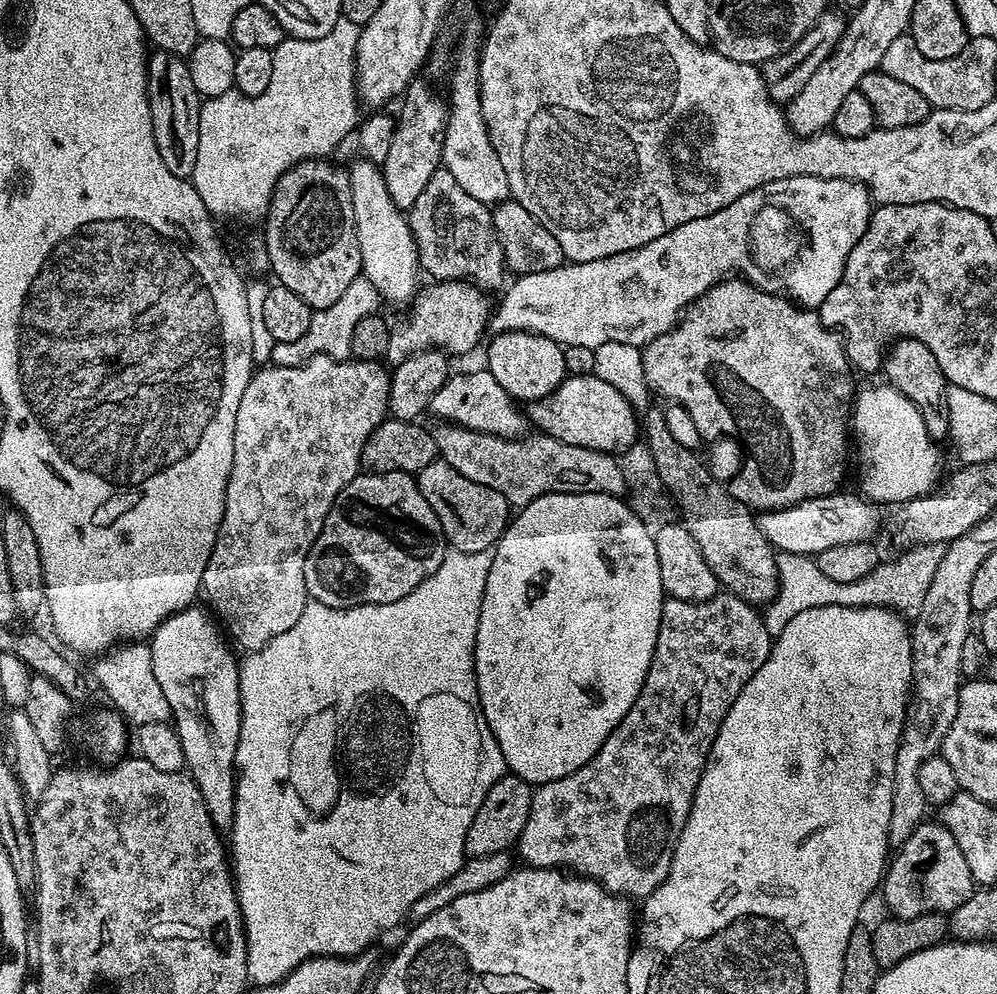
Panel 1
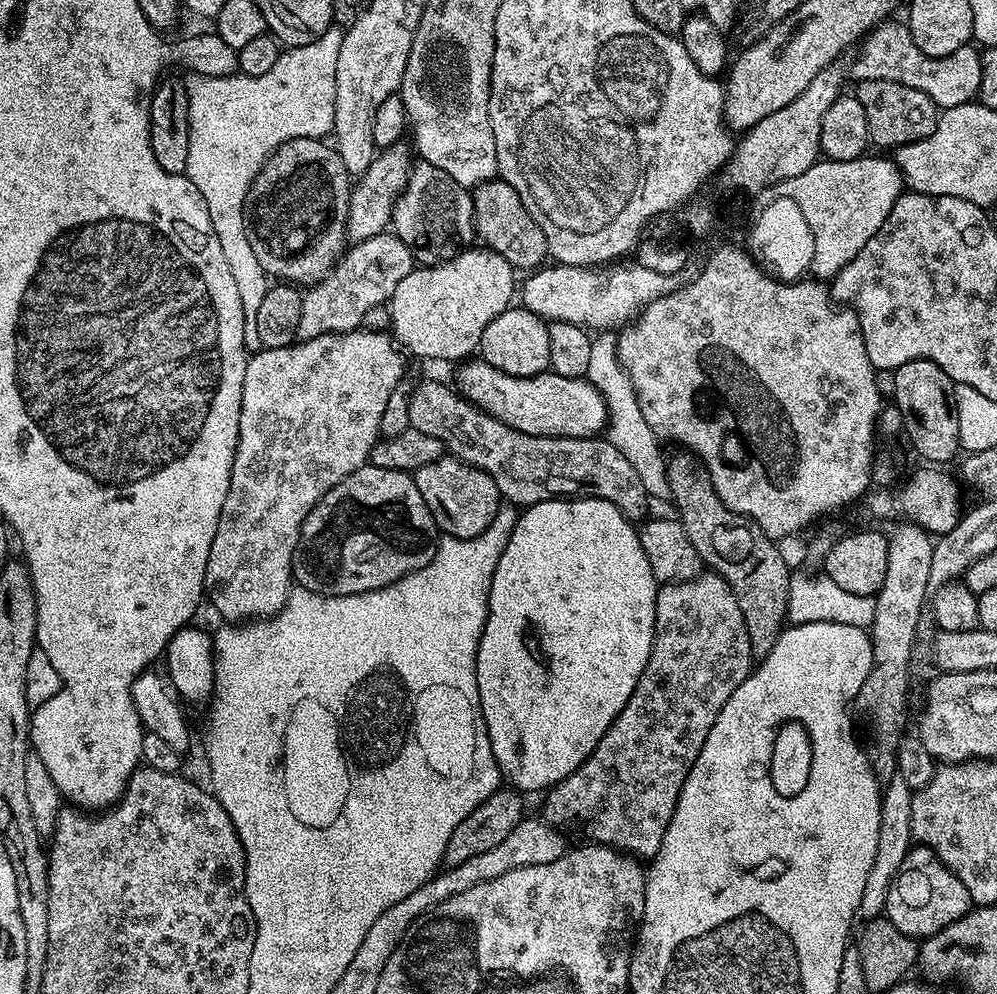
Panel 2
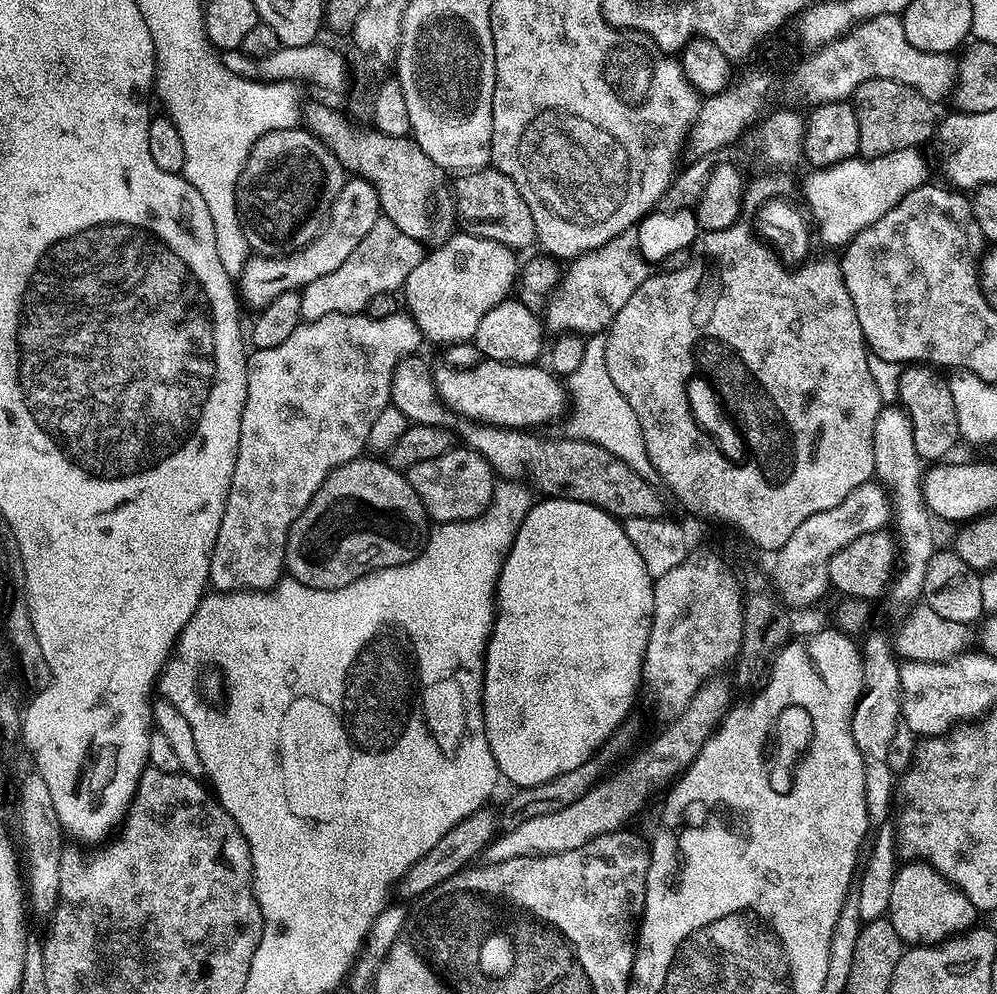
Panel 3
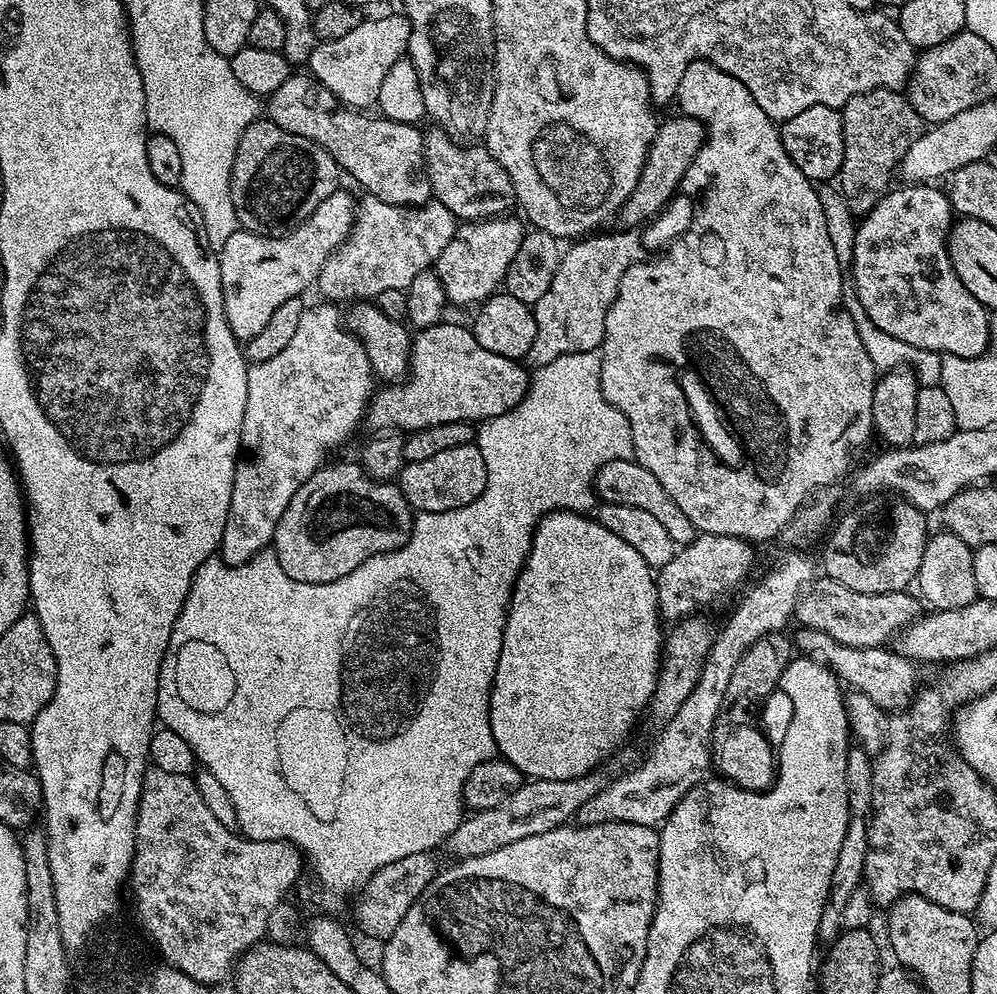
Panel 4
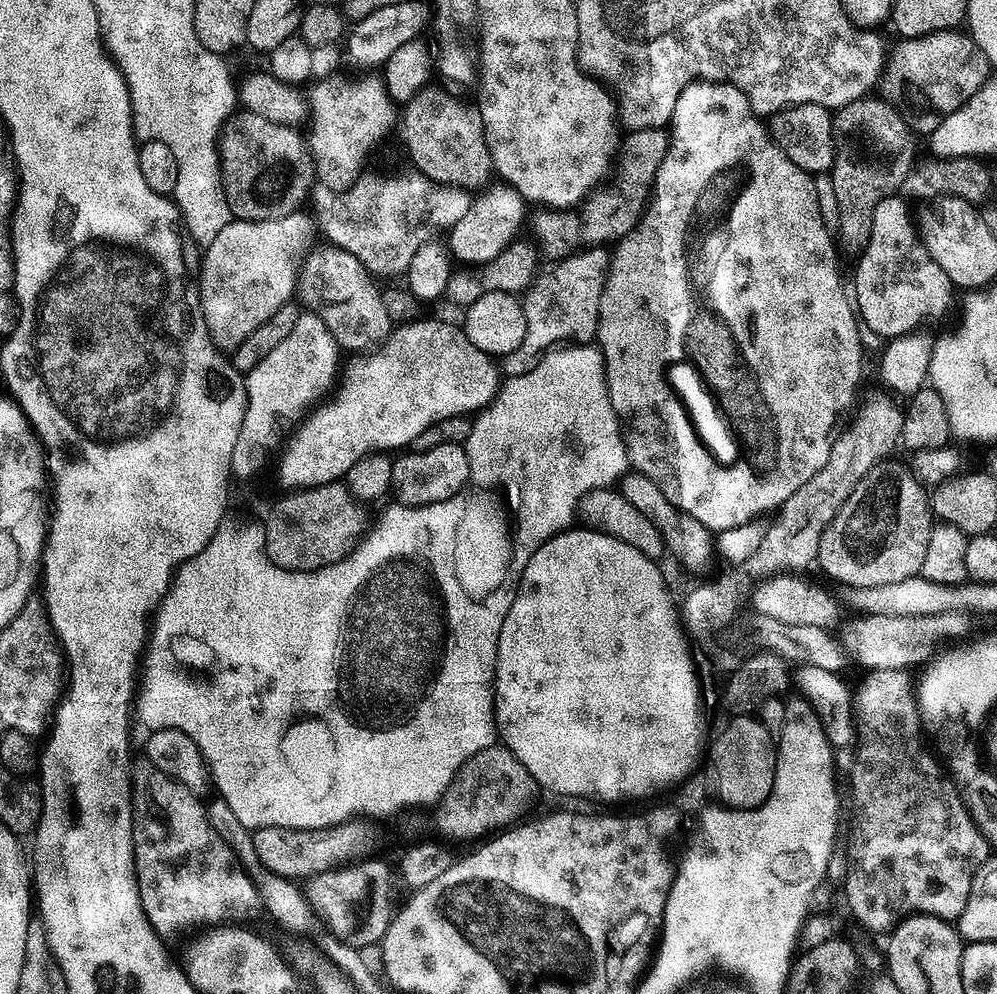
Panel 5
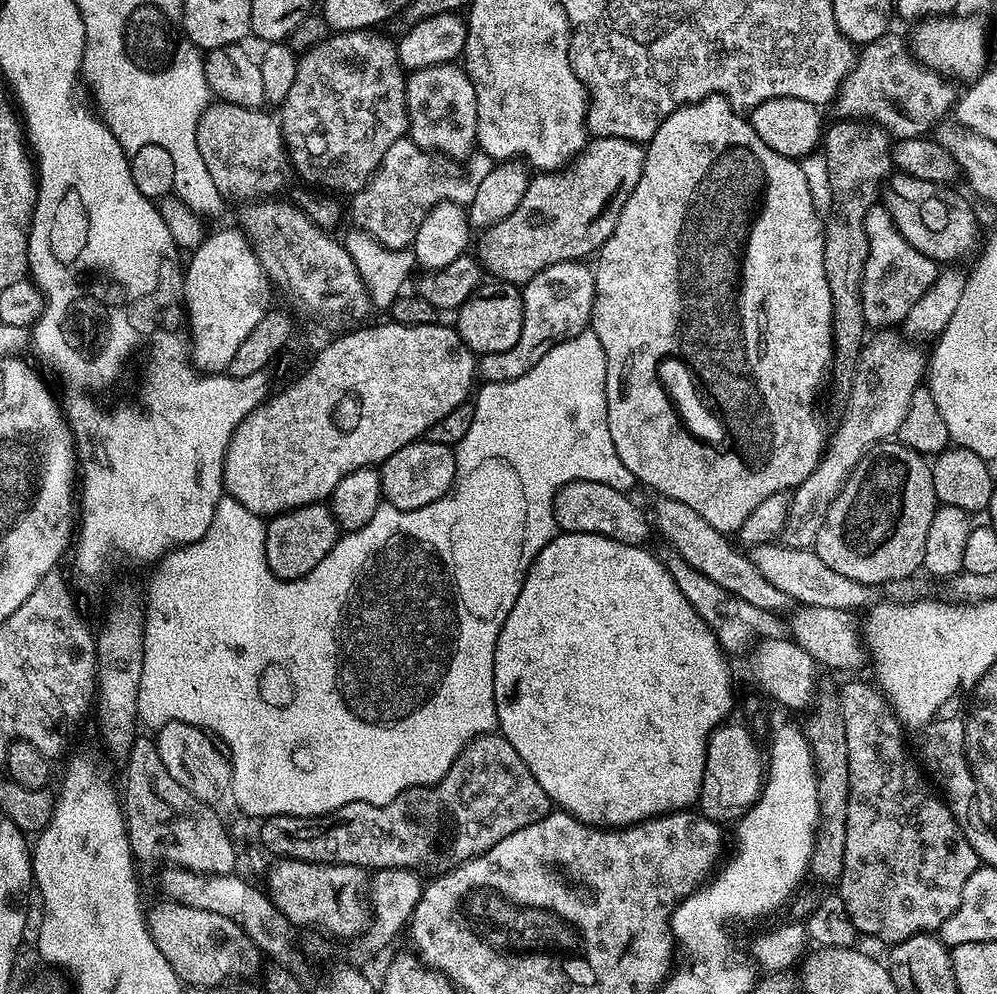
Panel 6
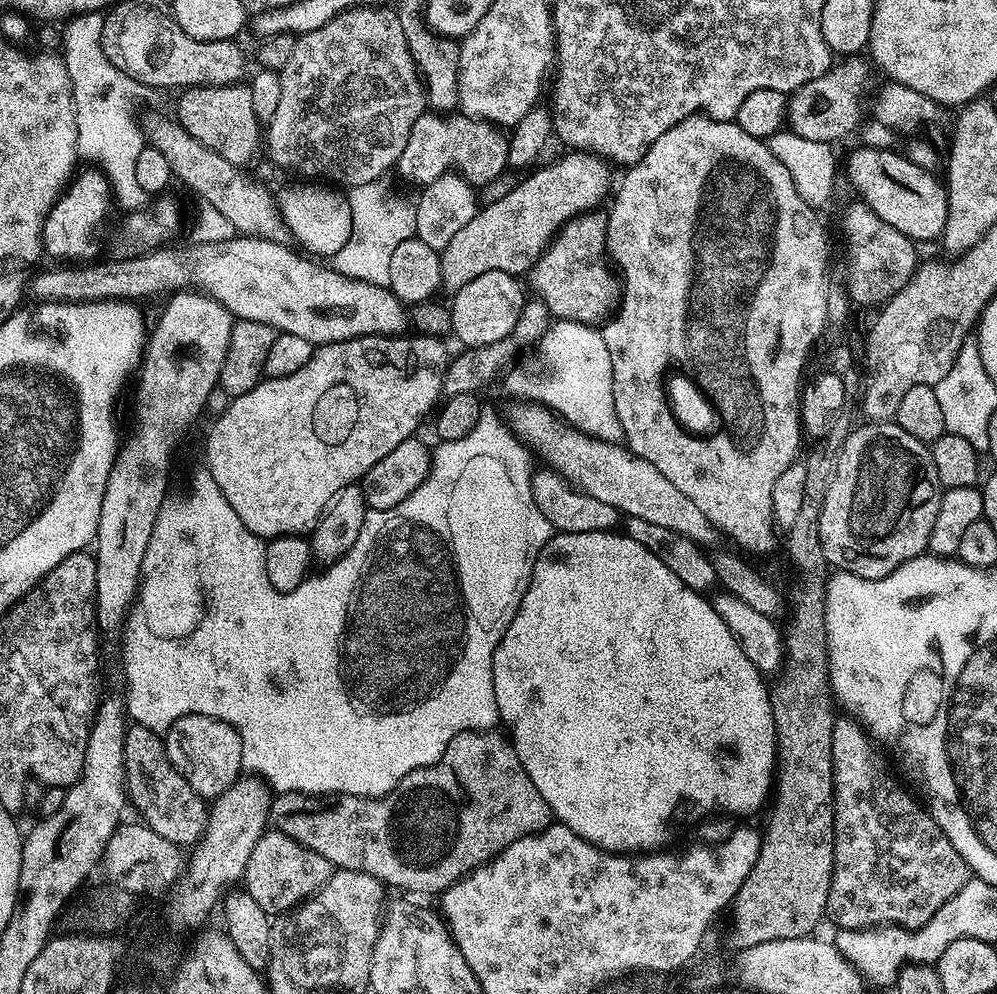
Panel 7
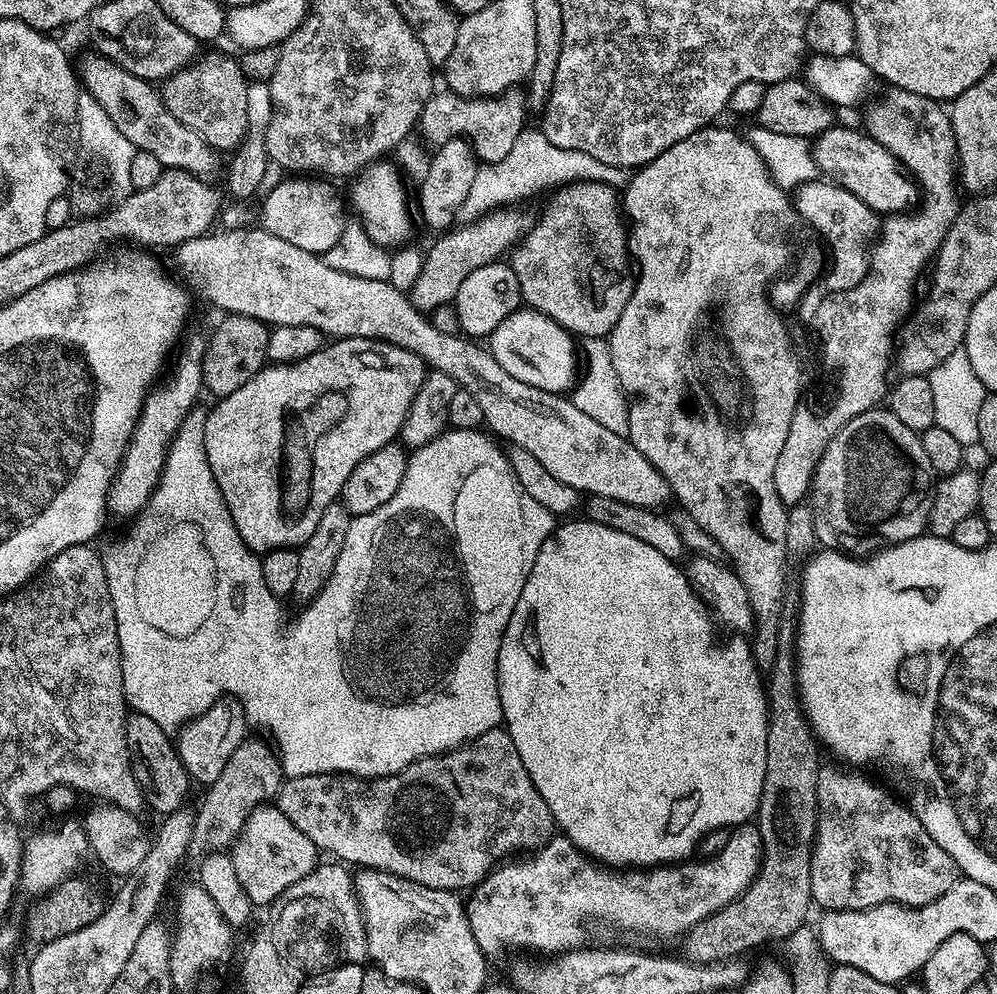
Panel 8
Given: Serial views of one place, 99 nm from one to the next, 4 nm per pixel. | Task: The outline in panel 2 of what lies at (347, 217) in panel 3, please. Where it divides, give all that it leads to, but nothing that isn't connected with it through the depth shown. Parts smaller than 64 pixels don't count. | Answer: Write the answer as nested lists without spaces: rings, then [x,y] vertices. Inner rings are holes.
[[[401,142],[383,149],[371,167],[355,181],[348,207],[349,241],[355,242],[376,236],[391,225],[392,211],[408,184],[408,175],[412,173],[414,163],[413,149],[409,145],[408,149],[406,145],[407,143]]]

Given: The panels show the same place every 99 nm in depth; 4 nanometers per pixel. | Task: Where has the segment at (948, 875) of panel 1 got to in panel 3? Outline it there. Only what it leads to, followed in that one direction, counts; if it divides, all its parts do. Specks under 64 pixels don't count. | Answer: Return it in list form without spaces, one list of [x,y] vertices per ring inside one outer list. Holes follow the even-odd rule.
[[[908,862],[899,869],[894,878],[894,886],[890,890],[890,906],[887,919],[894,926],[898,938],[908,946],[931,946],[943,944],[957,934],[967,933],[968,929],[977,923],[978,913],[970,900],[948,880],[942,878],[928,864],[923,862]]]

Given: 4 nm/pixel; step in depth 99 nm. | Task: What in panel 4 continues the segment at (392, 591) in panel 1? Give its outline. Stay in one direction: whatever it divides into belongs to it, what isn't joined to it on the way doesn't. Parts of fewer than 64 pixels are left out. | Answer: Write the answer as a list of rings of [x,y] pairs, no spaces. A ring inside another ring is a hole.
[[[325,463],[290,498],[290,506],[278,518],[278,526],[272,535],[271,551],[276,553],[278,562],[294,582],[325,584],[334,582],[350,570],[358,570],[366,558],[374,558],[380,552],[401,548],[412,533],[414,510],[406,502],[399,483],[387,480],[371,480],[359,463]]]

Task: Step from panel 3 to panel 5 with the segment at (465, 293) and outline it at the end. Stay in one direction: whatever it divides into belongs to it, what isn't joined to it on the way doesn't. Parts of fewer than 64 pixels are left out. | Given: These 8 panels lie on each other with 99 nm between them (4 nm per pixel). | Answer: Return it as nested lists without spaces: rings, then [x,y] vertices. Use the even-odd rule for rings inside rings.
[[[494,182],[487,185],[473,197],[470,210],[455,223],[452,229],[449,229],[448,248],[451,255],[457,261],[464,261],[461,262],[464,264],[481,264],[495,258],[515,241],[518,228],[523,220],[525,223],[527,208],[522,196],[507,183]]]

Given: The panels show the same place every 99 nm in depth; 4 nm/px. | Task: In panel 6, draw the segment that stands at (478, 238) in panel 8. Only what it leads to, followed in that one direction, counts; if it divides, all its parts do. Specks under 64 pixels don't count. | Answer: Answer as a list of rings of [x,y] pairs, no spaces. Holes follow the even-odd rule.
[[[597,136],[587,141],[584,151],[573,156],[570,163],[559,170],[544,170],[539,174],[533,175],[529,182],[528,189],[522,196],[517,208],[513,213],[506,215],[496,224],[492,224],[483,229],[480,235],[480,254],[478,253],[479,263],[482,265],[483,271],[488,272],[489,277],[495,278],[497,281],[505,284],[515,284],[523,286],[528,280],[534,278],[542,270],[547,267],[554,266],[555,263],[566,263],[568,261],[583,261],[591,254],[599,253],[600,247],[606,242],[606,238],[610,238],[610,234],[614,234],[614,226],[618,226],[618,214],[622,214],[622,206],[626,206],[626,198],[630,198],[630,194],[634,190],[634,186],[638,186],[638,178],[642,178],[642,166],[644,165],[644,148],[635,140],[622,140],[618,138],[606,138],[605,136]]]

